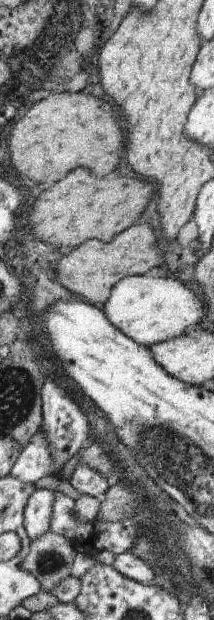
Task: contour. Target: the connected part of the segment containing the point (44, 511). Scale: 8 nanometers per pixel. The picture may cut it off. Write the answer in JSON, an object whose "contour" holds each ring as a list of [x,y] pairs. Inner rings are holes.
{"contour":[[[38,489],[31,495],[26,511],[26,530],[30,539],[35,541],[37,537],[51,531],[51,519],[53,519],[53,505],[57,499],[57,491]]]}

